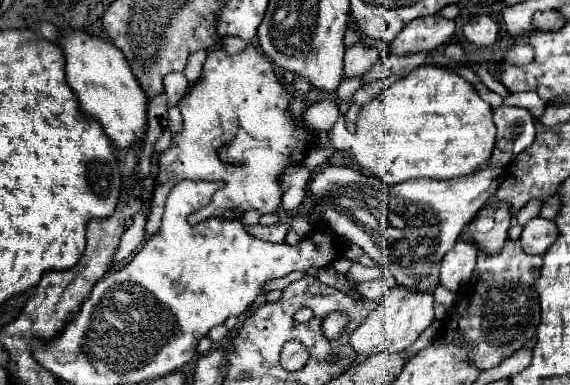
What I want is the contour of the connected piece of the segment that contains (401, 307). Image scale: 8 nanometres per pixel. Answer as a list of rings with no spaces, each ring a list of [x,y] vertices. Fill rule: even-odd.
[[[396,285],[386,293],[384,303],[378,305],[378,309],[374,309],[364,319],[364,323],[348,335],[348,343],[360,355],[362,353],[376,355],[382,351],[388,351],[388,353],[404,351],[420,337],[420,333],[432,321],[434,321],[434,297],[430,293],[414,293],[414,291],[408,291],[408,289]]]

